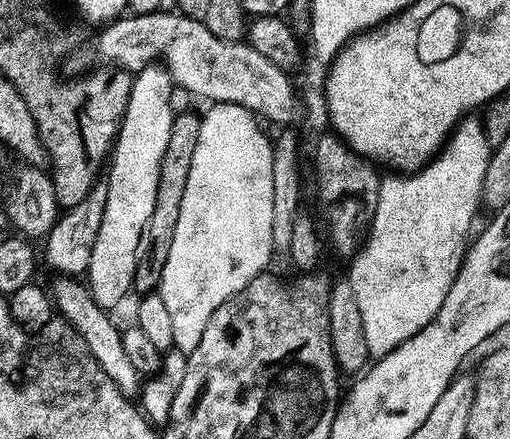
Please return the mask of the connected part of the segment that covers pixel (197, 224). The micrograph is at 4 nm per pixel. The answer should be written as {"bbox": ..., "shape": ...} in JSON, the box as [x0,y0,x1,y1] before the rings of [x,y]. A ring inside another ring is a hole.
{"bbox":[159,102,273,356],"shape":[[[219,102],[208,107],[209,111],[204,111],[201,127],[199,128],[199,136],[197,137],[197,143],[195,144],[195,152],[191,156],[191,168],[187,172],[187,186],[183,188],[183,200],[179,204],[179,220],[175,220],[175,228],[173,229],[173,235],[171,236],[171,246],[169,251],[167,252],[167,258],[165,263],[163,264],[163,272],[161,273],[161,285],[159,287],[159,293],[161,299],[163,300],[163,304],[167,308],[167,313],[169,318],[171,319],[171,336],[173,337],[172,349],[182,350],[182,355],[188,356],[190,352],[195,348],[195,344],[197,341],[203,336],[203,328],[207,324],[207,320],[212,314],[215,312],[215,308],[219,308],[222,306],[227,299],[231,296],[235,296],[239,293],[243,288],[247,288],[247,284],[251,284],[251,280],[255,280],[260,274],[266,273],[267,267],[265,266],[269,262],[269,250],[271,251],[271,243],[269,237],[271,236],[271,192],[273,191],[273,148],[270,142],[270,139],[265,139],[265,134],[260,130],[257,125],[259,125],[258,119],[255,115],[252,114],[250,110],[247,108],[243,108],[242,106],[236,106],[235,104],[231,104],[230,102]]]}

